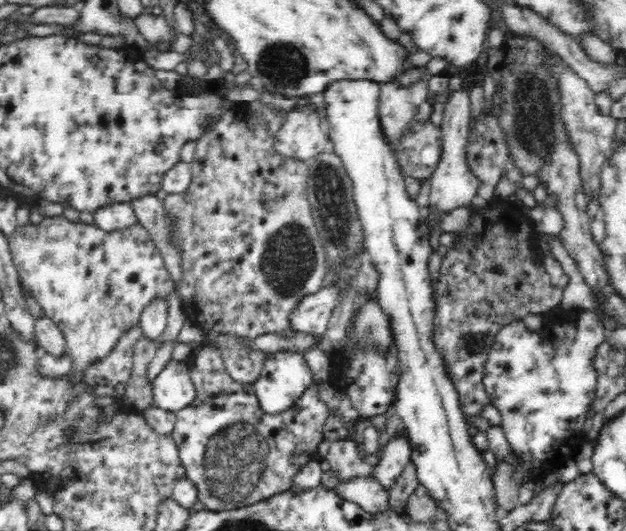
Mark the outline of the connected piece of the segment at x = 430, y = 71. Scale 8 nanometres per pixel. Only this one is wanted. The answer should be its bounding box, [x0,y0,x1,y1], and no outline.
[379,57,450,149]

